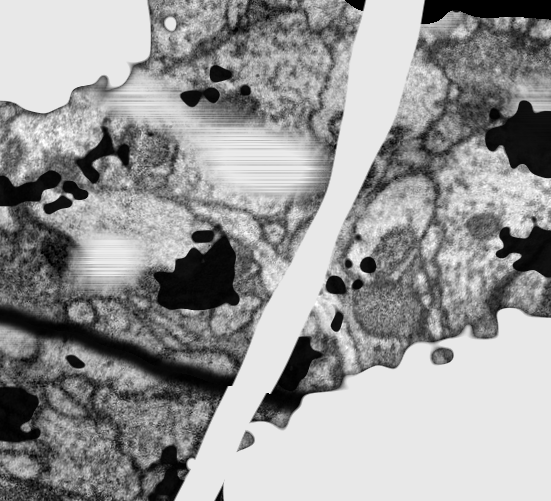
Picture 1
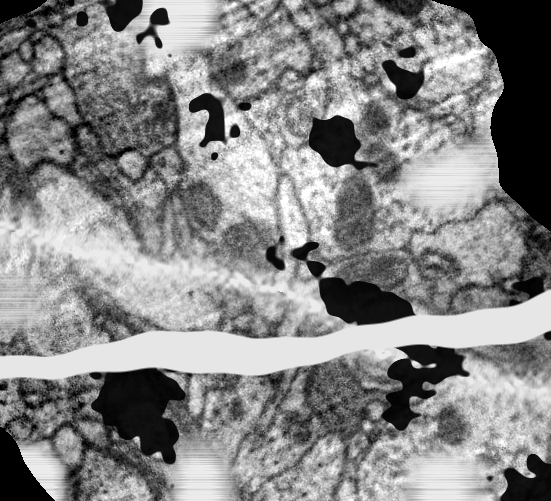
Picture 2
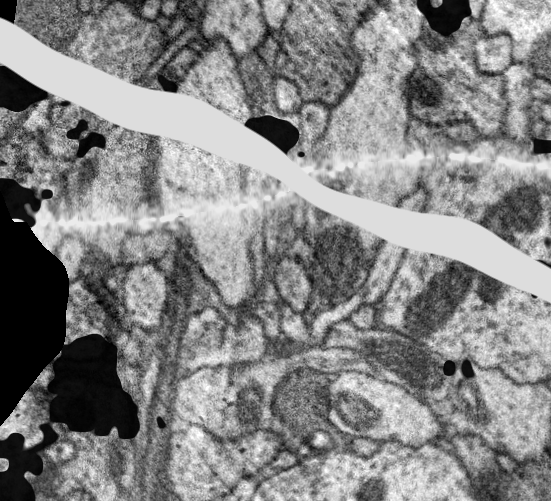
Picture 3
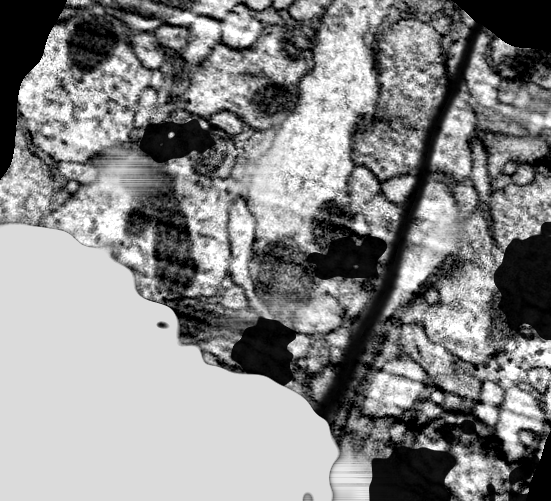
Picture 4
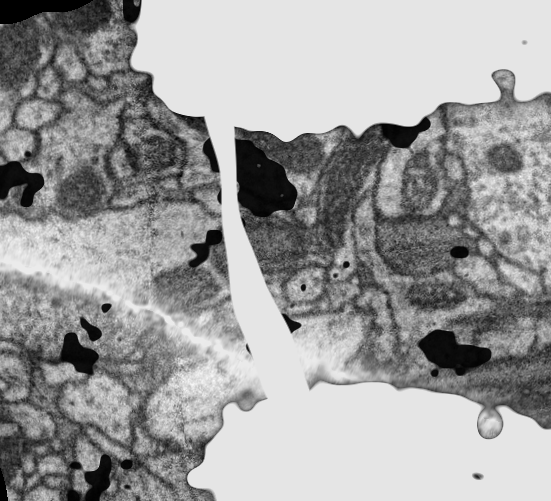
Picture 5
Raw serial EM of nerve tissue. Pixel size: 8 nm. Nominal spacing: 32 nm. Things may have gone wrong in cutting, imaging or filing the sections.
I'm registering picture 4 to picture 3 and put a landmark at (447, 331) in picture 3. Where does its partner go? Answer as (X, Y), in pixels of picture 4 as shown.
(148, 277)

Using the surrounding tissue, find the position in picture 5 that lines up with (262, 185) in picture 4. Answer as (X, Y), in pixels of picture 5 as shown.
(174, 211)

